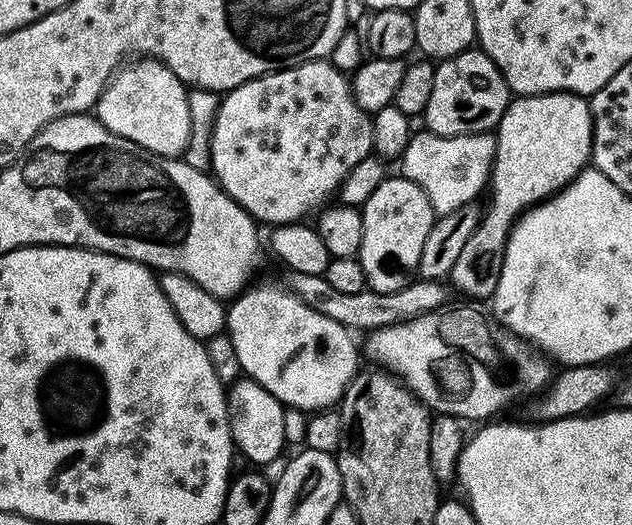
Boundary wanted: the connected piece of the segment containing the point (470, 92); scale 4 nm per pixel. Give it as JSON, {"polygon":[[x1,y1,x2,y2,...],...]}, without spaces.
{"polygon":[[470,48,450,58,440,59,436,67,435,84,431,88,431,96,427,100,427,108,423,115,424,129,439,136,467,136,496,131,503,112,510,104,511,91,507,80,503,80,503,72,495,68,495,60,491,60,491,56,487,56,480,48]]}

